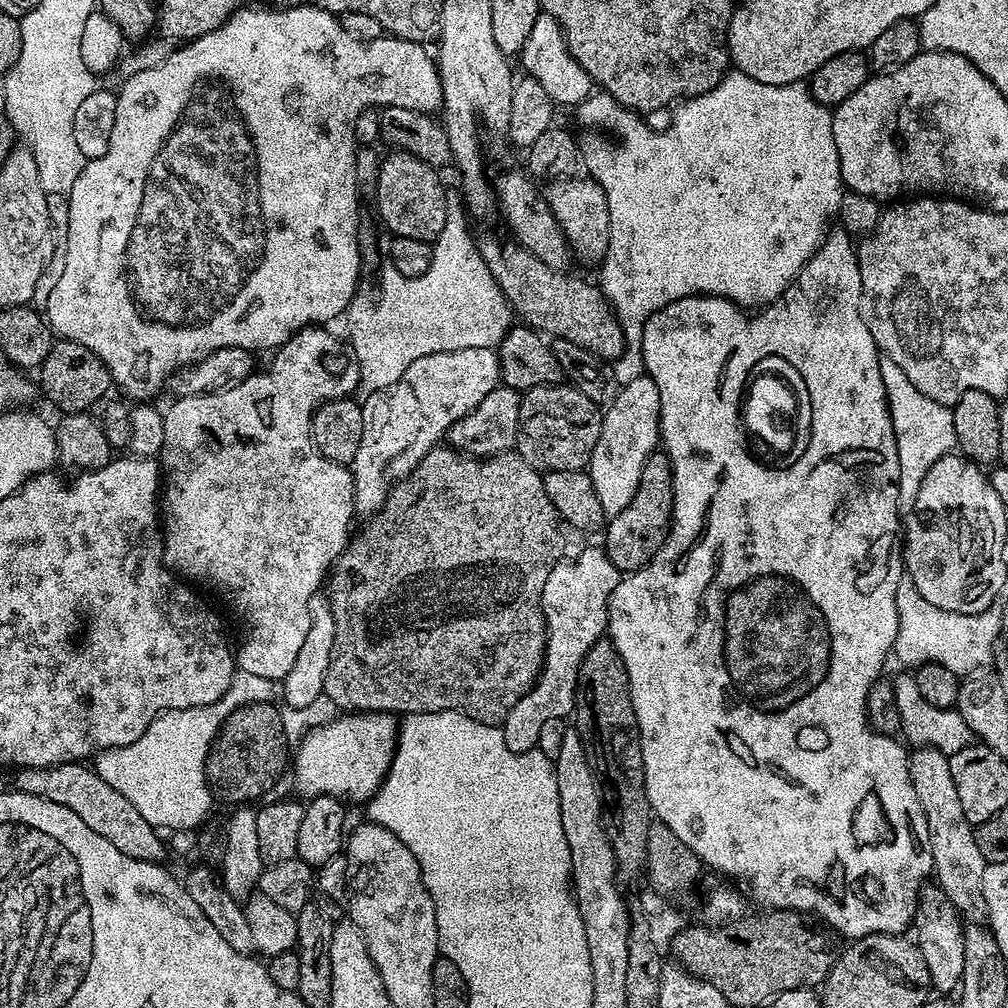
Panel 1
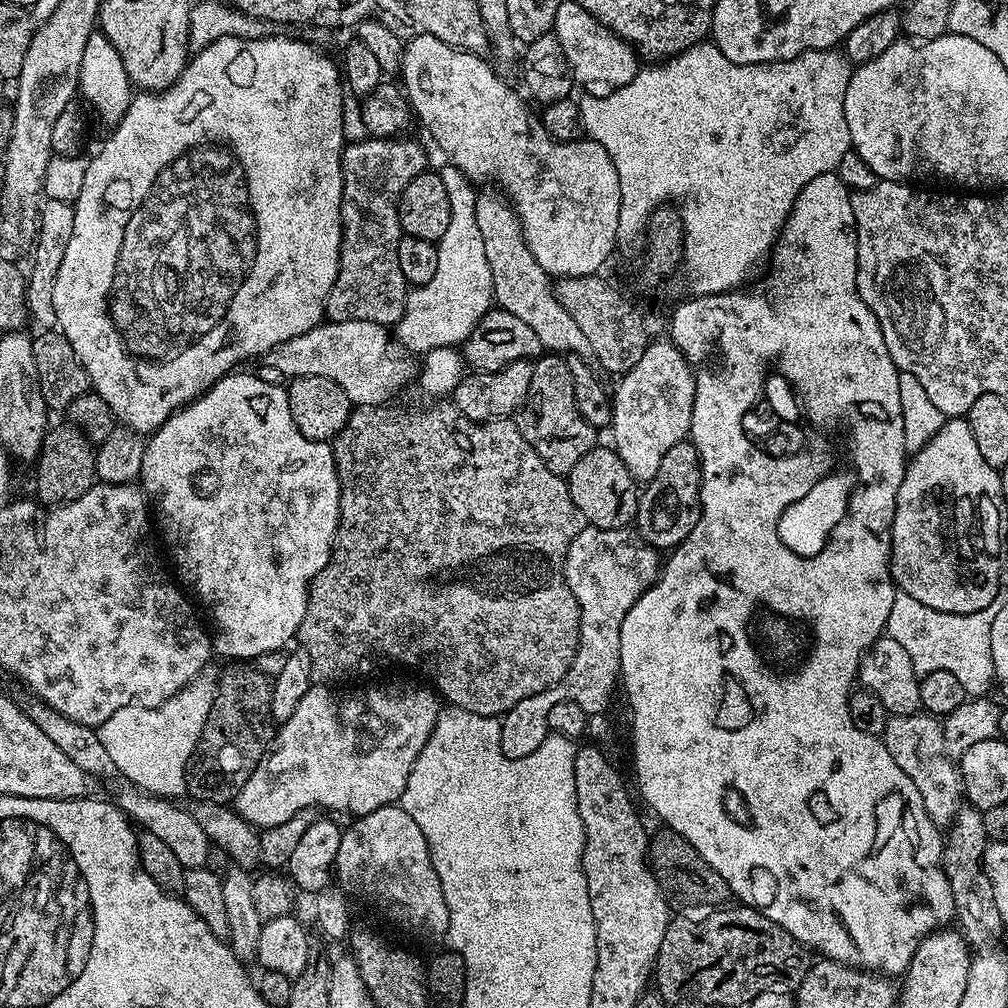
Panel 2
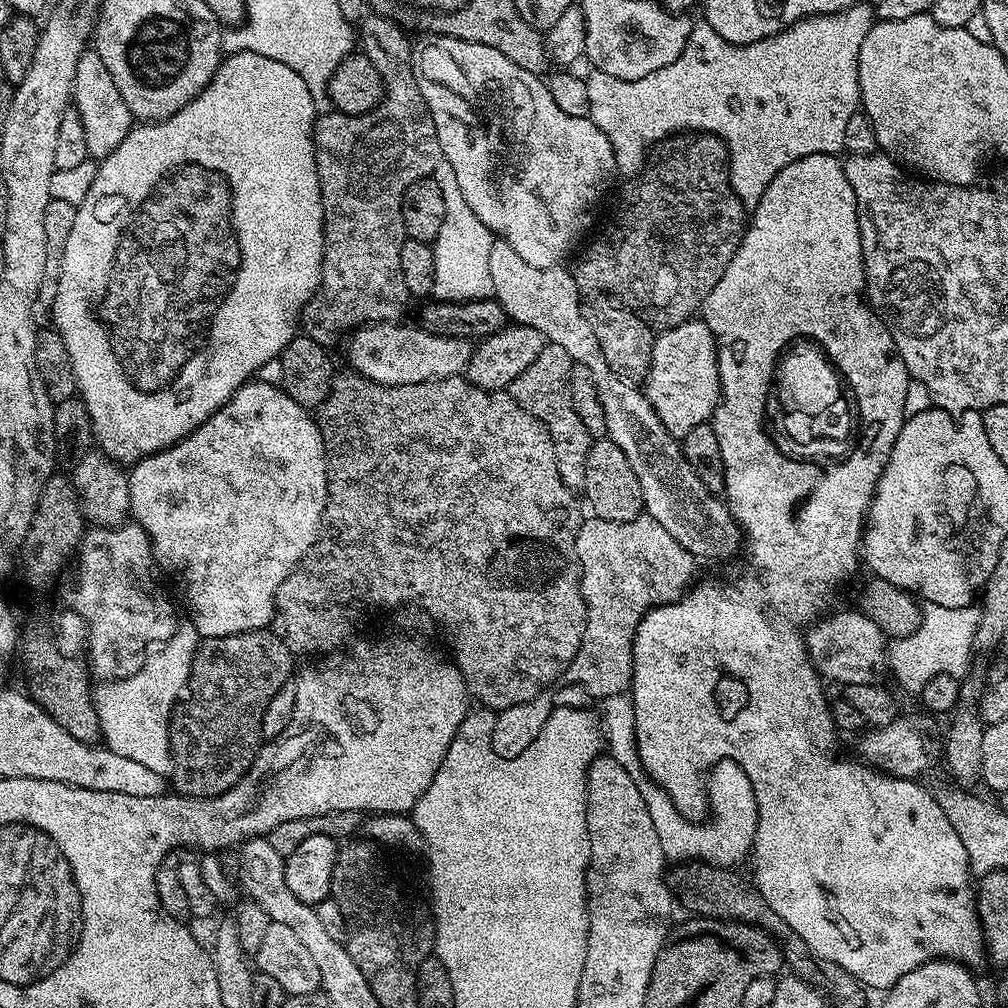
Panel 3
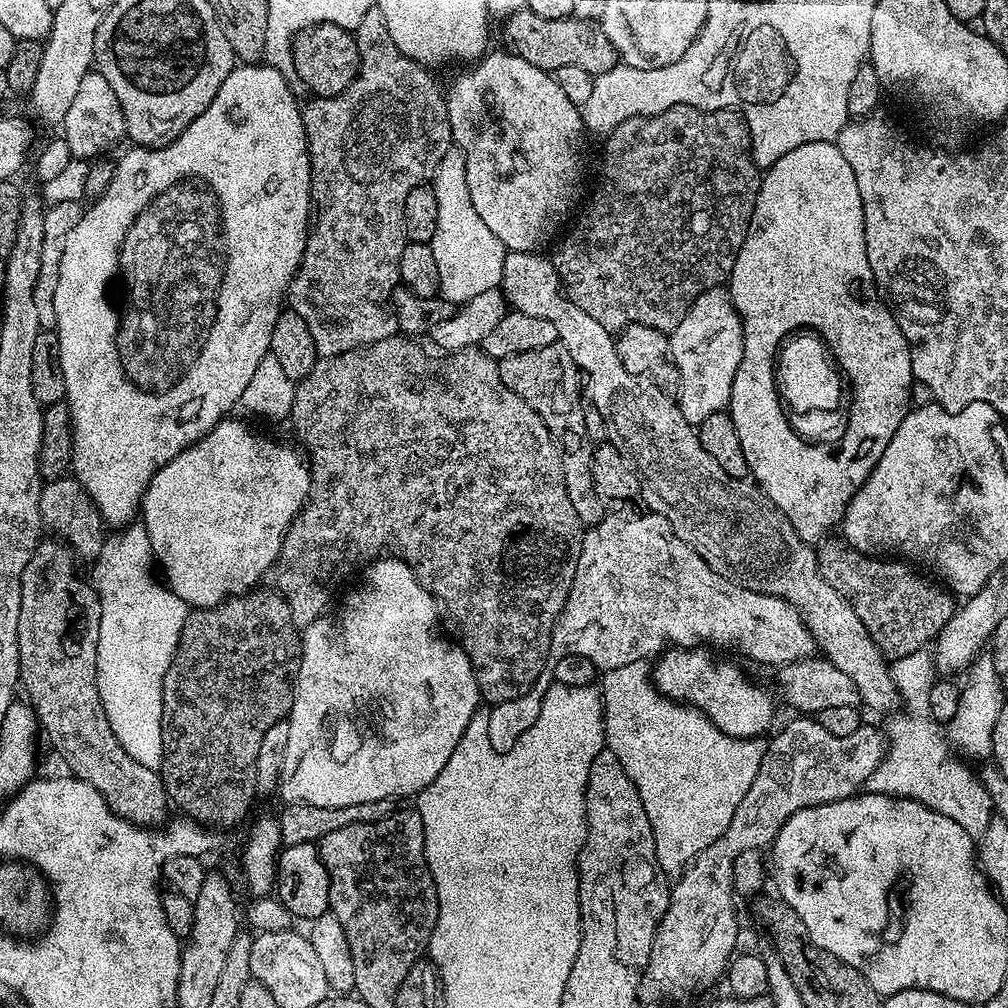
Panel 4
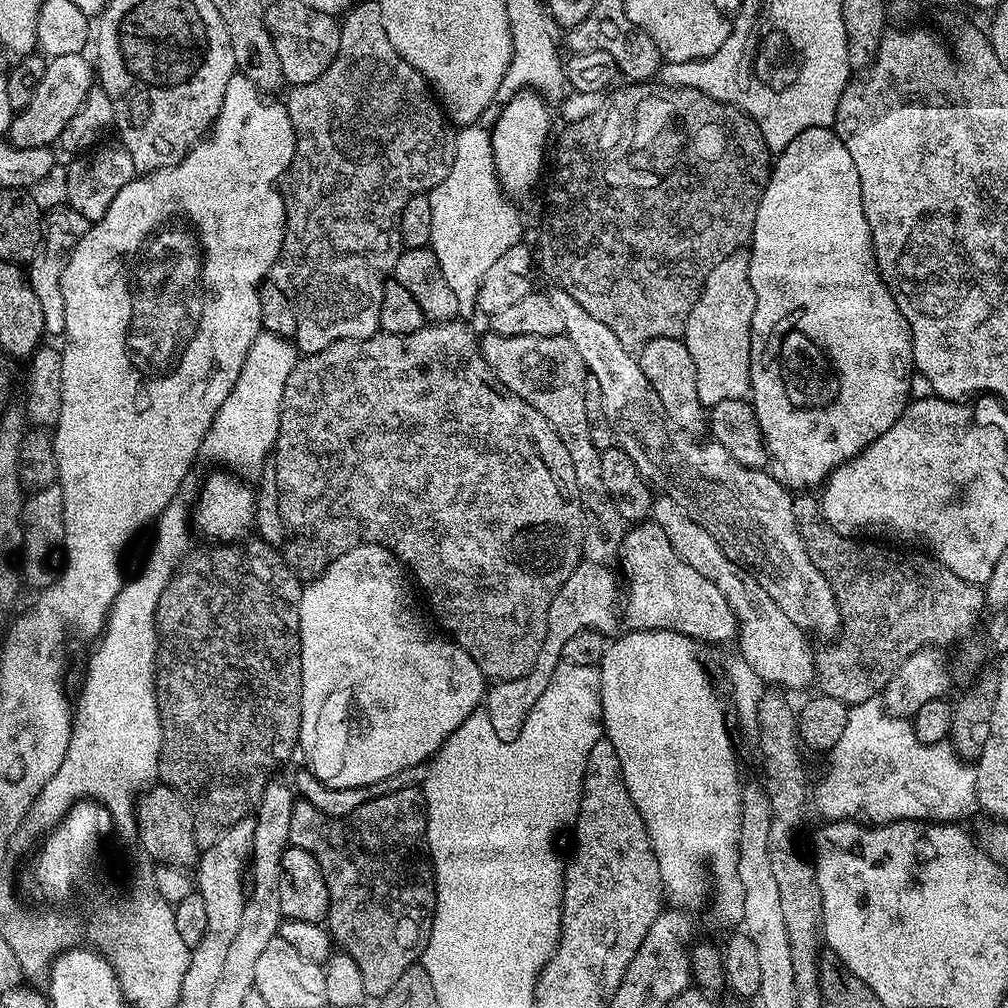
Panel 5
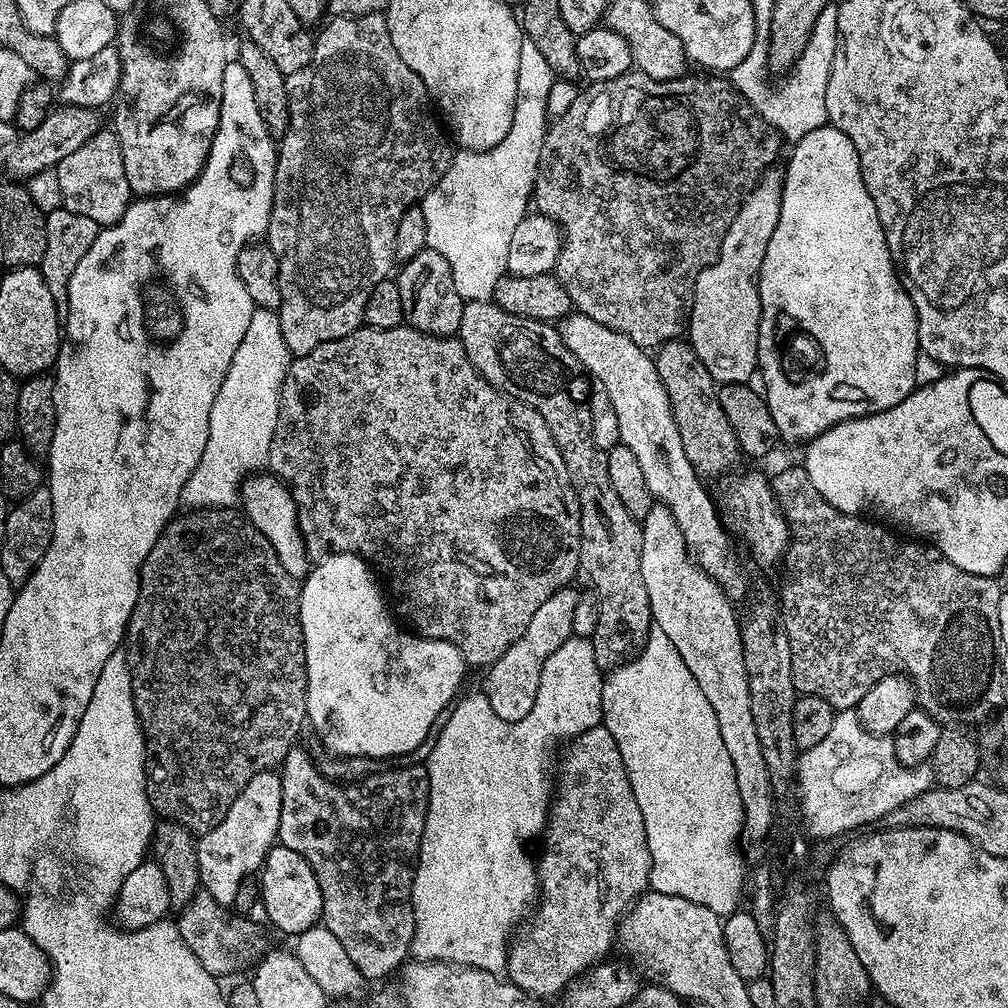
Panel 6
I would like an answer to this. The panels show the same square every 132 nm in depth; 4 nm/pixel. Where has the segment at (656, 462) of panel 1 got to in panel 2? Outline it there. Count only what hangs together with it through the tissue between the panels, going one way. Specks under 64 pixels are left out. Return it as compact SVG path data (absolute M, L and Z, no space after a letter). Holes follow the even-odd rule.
M685 438L662 454L662 462L658 462L658 474L654 474L654 478L643 485L636 502L634 528L644 543L657 550L671 550L684 541L683 531L672 532L672 515L675 512L688 512L699 505L702 495L700 474L700 459L691 439Z

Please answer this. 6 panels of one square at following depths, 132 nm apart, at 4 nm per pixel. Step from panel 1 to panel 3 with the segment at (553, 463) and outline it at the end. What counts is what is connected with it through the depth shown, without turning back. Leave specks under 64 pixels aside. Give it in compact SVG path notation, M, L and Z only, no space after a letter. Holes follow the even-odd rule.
M545 343L542 354L510 382L506 389L508 395L518 402L529 412L535 420L542 422L554 442L554 462L558 462L558 474L562 474L562 482L573 490L583 489L586 482L586 458L590 454L593 446L593 439L582 426L582 421L578 419L578 413L574 410L574 402L570 402L570 386L568 385L568 376L572 372L574 361L562 346L554 346Z

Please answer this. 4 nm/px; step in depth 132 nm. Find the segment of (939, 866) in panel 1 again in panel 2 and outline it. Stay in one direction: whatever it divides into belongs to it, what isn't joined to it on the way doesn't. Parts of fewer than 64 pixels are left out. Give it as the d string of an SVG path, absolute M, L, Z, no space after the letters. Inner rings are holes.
M923 711L905 716L889 716L882 739L886 750L890 750L890 758L894 758L902 774L914 782L914 792L922 794L922 806L926 806L926 814L933 824L941 830L947 829L966 797L957 761L949 756L944 745L941 721Z

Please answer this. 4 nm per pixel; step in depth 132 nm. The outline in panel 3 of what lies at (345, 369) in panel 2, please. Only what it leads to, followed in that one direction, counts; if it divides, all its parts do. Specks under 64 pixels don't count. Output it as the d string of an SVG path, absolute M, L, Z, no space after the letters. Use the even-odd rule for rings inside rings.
M385 322L383 324L369 324L357 328L351 333L348 344L348 360L351 371L358 372L368 380L373 380L386 386L406 386L427 380L437 380L442 377L458 376L465 373L472 357L473 343L460 337L439 336L428 332L422 326L411 328L408 322Z

